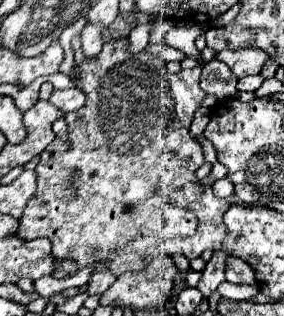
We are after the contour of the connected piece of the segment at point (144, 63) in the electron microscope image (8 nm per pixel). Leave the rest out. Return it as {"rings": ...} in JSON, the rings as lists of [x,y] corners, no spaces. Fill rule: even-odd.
{"rings":[[[120,37],[120,39],[106,39],[102,53],[98,57],[94,57],[94,61],[90,61],[90,57],[86,57],[80,65],[72,67],[70,77],[74,79],[74,87],[82,89],[86,93],[86,105],[74,113],[66,115],[66,123],[68,123],[68,137],[70,137],[70,147],[64,145],[64,141],[54,139],[42,153],[40,153],[40,163],[36,165],[36,177],[38,177],[38,189],[34,193],[34,197],[30,199],[30,205],[26,205],[26,209],[22,211],[22,219],[20,219],[20,237],[22,239],[36,239],[36,237],[46,237],[52,243],[52,255],[54,259],[70,259],[78,265],[78,269],[92,265],[92,263],[100,263],[102,269],[108,267],[114,275],[122,275],[122,273],[138,273],[142,269],[146,269],[146,265],[160,253],[156,253],[154,241],[152,237],[162,237],[162,239],[174,239],[174,237],[164,237],[154,229],[154,223],[158,221],[158,207],[162,205],[174,205],[174,207],[184,207],[194,211],[194,215],[198,217],[198,229],[196,229],[196,257],[200,257],[204,251],[218,251],[222,247],[222,239],[226,237],[226,225],[222,221],[224,213],[230,209],[230,201],[228,199],[218,199],[212,195],[212,187],[210,185],[202,185],[200,179],[196,177],[196,169],[204,163],[204,155],[202,155],[202,147],[200,143],[190,135],[190,123],[194,119],[194,113],[202,107],[202,101],[206,97],[206,93],[200,89],[200,67],[194,69],[182,69],[180,73],[170,75],[166,71],[166,65],[160,57],[152,57],[146,51],[140,53],[130,53],[128,51],[128,37]],[[74,169],[78,169],[78,181],[74,185],[68,185],[70,175],[74,173]]]}

